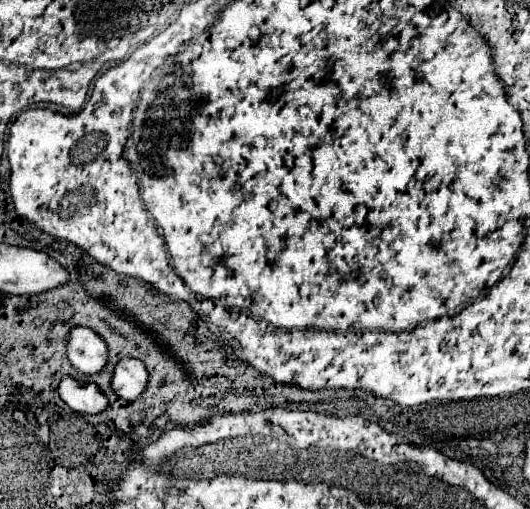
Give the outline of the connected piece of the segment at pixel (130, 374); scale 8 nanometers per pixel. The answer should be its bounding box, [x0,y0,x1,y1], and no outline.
[111,359,149,401]

